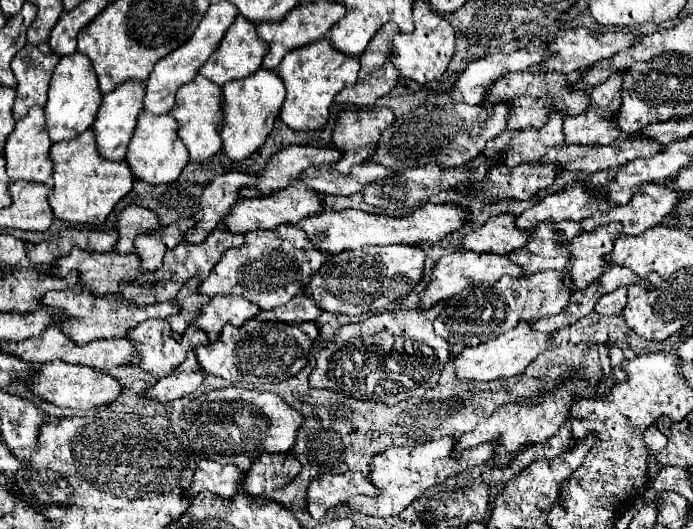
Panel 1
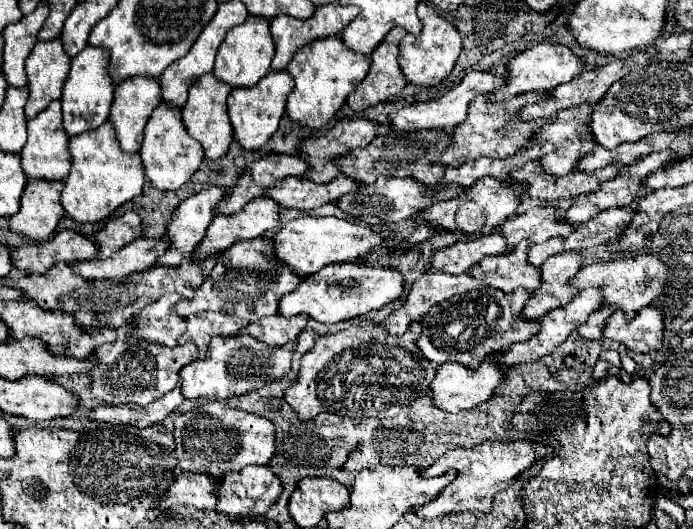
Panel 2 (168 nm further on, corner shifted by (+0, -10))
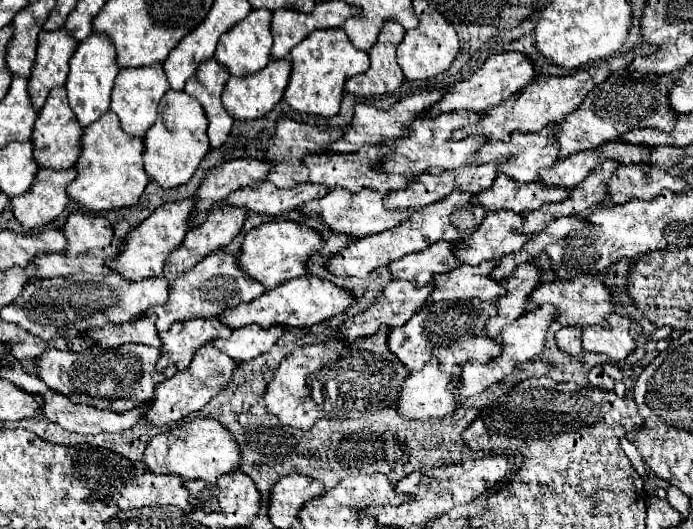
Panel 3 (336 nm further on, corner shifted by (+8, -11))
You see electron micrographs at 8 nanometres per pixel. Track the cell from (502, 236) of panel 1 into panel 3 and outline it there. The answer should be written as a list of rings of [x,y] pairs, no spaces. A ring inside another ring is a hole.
[[[438,241],[424,251],[412,253],[396,263],[390,263],[388,269],[394,279],[404,279],[420,287],[420,285],[428,285],[434,273],[446,273],[456,269],[458,265],[460,261],[454,257],[452,243]]]

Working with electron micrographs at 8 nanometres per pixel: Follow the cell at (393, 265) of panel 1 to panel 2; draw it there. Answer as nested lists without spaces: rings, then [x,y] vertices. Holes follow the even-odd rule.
[[[364,262],[332,264],[332,266],[324,266],[324,270],[316,274],[310,274],[306,280],[302,280],[302,284],[292,294],[286,294],[280,300],[278,312],[284,314],[286,318],[306,312],[310,318],[322,324],[336,324],[342,320],[350,320],[380,310],[386,304],[400,302],[404,294],[402,282],[404,280],[400,276],[400,270],[396,268],[378,268],[378,266],[368,266]]]

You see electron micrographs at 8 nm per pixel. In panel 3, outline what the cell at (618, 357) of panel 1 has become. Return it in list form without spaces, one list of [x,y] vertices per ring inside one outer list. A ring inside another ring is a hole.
[[[594,367],[588,377],[590,377],[590,385],[596,389],[606,389],[606,391],[614,389],[614,381],[602,371],[602,367]]]

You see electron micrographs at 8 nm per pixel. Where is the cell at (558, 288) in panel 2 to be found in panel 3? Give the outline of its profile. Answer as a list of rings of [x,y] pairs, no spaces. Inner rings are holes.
[[[520,263],[516,271],[506,277],[506,295],[494,301],[498,315],[486,323],[486,335],[490,339],[496,339],[506,323],[512,323],[526,313],[528,295],[536,289],[536,285],[540,285],[540,273],[542,271],[534,263]]]

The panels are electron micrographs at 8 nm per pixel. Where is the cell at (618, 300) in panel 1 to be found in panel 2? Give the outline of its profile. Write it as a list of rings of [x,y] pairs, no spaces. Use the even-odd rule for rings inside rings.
[[[602,306],[596,312],[592,312],[588,316],[588,320],[578,328],[578,334],[590,340],[600,340],[602,338],[602,330],[604,330],[604,322],[610,318],[614,310],[610,306]]]

